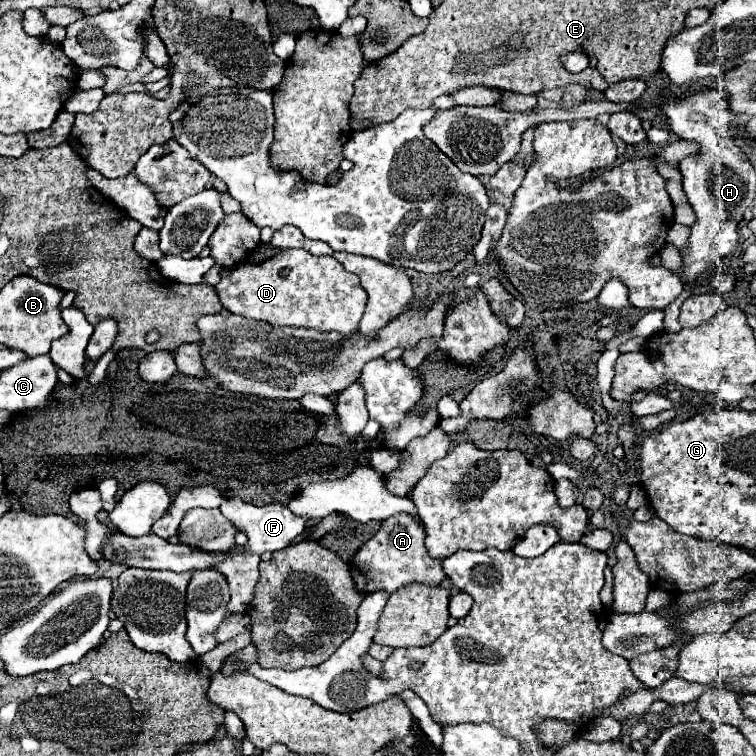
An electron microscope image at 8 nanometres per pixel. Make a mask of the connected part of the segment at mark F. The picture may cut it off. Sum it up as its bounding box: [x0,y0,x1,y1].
[220,498,306,556]

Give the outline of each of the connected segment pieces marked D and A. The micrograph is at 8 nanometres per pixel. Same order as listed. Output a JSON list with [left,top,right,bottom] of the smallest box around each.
[[216,250,366,334],[350,514,446,592]]

